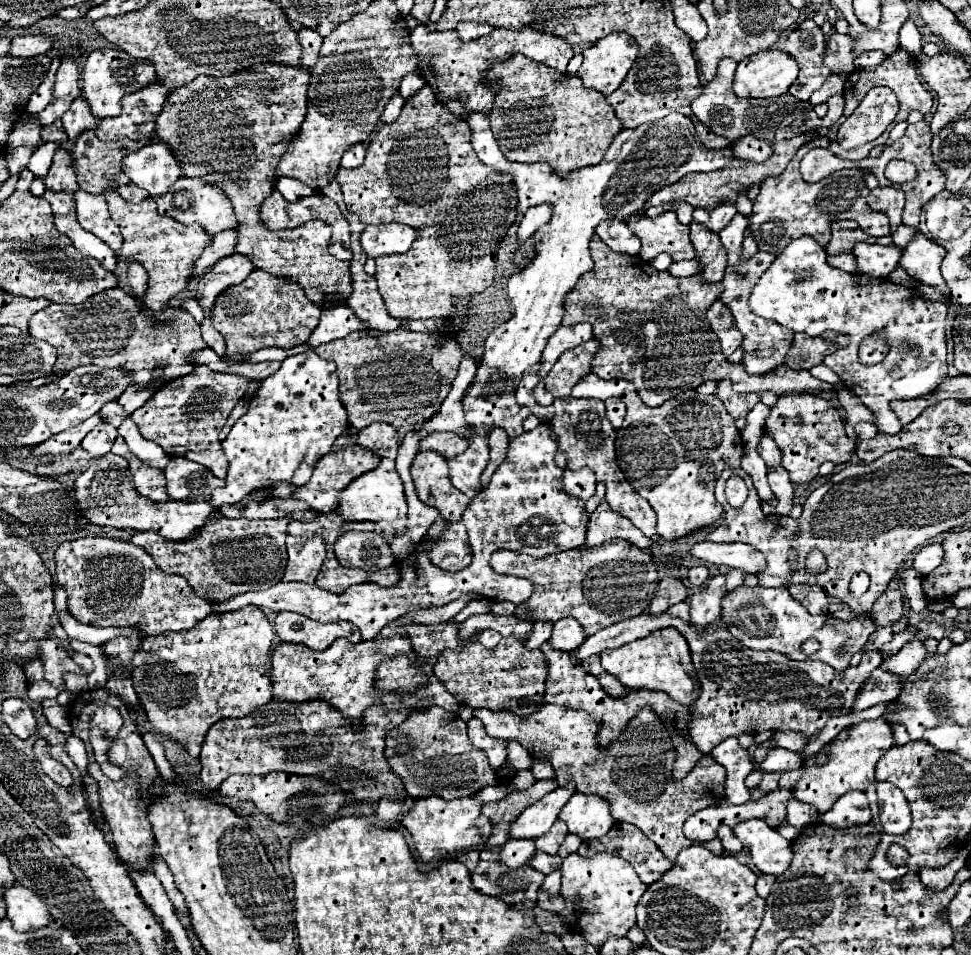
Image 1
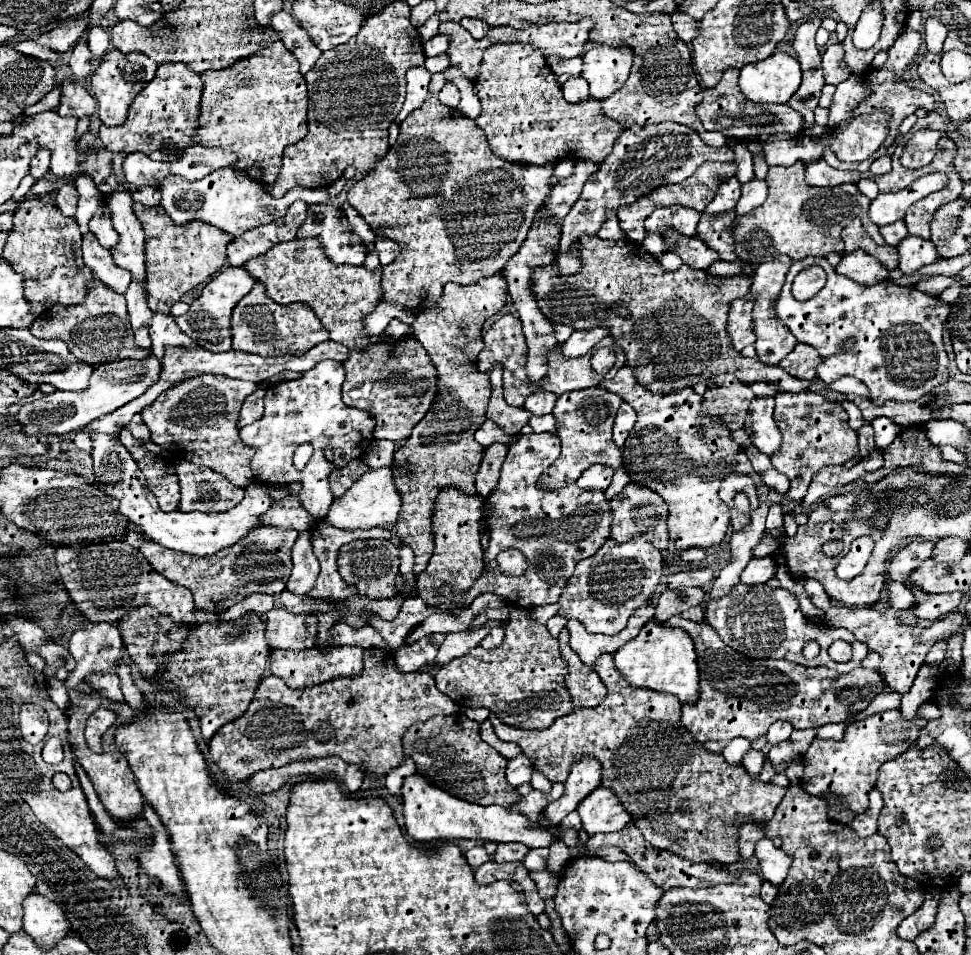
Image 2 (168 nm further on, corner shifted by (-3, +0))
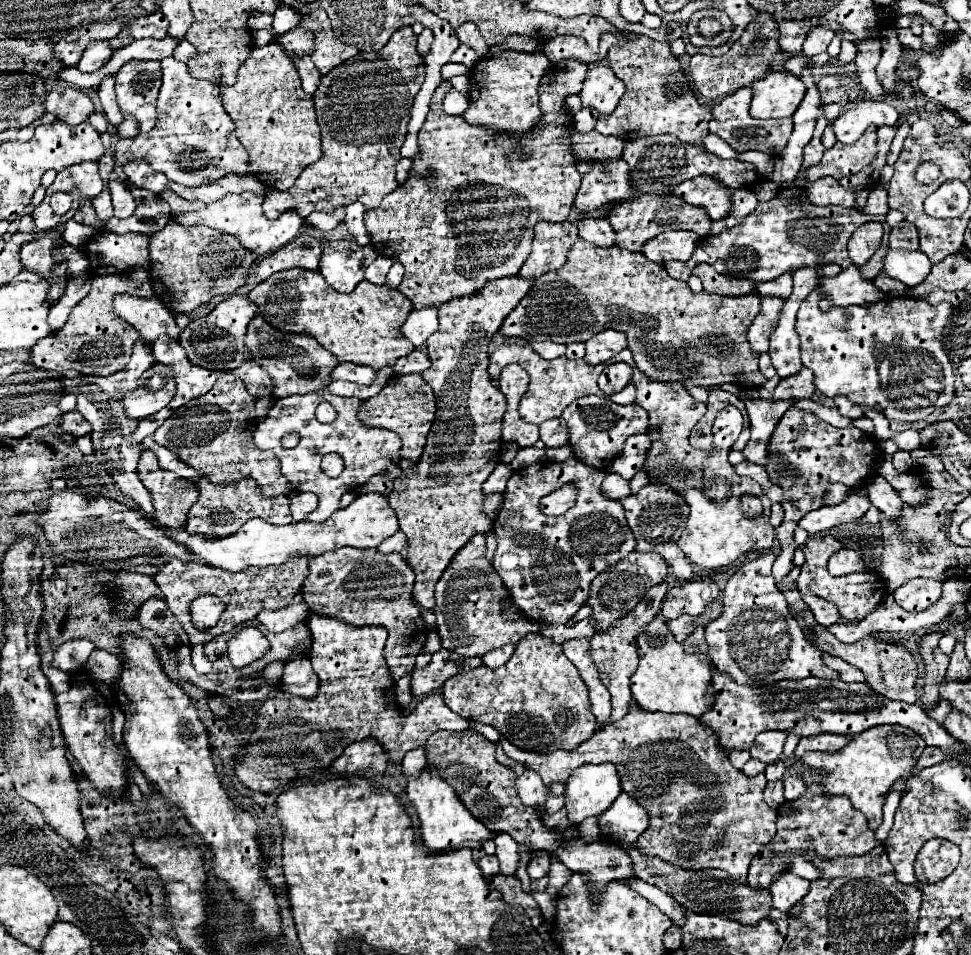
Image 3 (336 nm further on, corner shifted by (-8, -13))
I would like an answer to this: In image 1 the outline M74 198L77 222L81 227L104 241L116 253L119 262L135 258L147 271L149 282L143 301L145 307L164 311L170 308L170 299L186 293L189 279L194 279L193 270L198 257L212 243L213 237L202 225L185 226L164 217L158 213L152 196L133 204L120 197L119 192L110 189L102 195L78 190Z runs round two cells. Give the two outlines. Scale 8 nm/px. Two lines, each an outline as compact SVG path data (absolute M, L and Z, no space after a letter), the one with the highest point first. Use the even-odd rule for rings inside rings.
M114 189L107 190L104 196L110 217L114 218L124 236L118 261L135 258L148 273L149 282L144 306L155 311L170 308L170 299L186 293L185 287L189 279L194 279L194 265L206 247L212 243L213 237L202 225L185 226L158 213L152 196L136 204L125 201Z
M78 190L74 194L77 222L104 241L119 256L124 242L123 232L110 217L104 194L95 195Z

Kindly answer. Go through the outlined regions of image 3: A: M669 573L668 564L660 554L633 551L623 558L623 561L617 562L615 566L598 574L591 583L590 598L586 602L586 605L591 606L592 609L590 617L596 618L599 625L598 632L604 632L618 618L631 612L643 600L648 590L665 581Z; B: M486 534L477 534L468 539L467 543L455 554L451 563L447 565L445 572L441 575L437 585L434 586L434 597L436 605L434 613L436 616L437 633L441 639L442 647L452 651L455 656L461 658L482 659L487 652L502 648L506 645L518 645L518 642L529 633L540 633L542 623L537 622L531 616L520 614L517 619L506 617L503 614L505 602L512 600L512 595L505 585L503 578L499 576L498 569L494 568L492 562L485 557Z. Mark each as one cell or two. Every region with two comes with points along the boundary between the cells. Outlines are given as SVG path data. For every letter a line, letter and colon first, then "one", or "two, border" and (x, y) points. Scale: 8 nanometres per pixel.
A: one
B: one

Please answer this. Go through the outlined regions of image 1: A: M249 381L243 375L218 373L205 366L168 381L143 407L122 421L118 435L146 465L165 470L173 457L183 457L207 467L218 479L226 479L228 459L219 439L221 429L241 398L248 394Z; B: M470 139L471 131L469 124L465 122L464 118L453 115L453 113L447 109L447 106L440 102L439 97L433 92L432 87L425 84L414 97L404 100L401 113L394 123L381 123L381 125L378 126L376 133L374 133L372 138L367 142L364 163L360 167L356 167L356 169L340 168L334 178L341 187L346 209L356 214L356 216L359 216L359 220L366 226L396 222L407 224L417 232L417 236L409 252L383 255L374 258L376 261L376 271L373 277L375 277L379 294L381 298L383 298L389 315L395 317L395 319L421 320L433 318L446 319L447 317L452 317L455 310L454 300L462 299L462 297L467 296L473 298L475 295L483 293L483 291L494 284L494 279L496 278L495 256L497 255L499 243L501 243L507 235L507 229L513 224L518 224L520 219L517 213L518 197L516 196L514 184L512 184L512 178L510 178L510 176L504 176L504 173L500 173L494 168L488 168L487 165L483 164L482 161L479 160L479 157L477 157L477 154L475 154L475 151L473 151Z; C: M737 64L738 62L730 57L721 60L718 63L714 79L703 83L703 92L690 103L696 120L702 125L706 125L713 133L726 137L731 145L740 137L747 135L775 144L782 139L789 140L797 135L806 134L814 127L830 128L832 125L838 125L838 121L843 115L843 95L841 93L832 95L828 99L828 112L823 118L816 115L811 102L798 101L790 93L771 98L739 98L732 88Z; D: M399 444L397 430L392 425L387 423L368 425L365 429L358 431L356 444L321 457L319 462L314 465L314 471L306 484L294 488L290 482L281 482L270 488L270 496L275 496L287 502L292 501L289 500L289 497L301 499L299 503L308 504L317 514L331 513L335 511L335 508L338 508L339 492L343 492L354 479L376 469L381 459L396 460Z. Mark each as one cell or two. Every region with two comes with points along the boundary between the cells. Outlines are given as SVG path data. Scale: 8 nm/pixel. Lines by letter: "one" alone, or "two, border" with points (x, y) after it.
A: two, border (131, 417), (138, 431), (145, 438), (156, 442), (171, 457)
B: one
C: one
D: two, border (356, 444), (369, 448), (381, 458)

